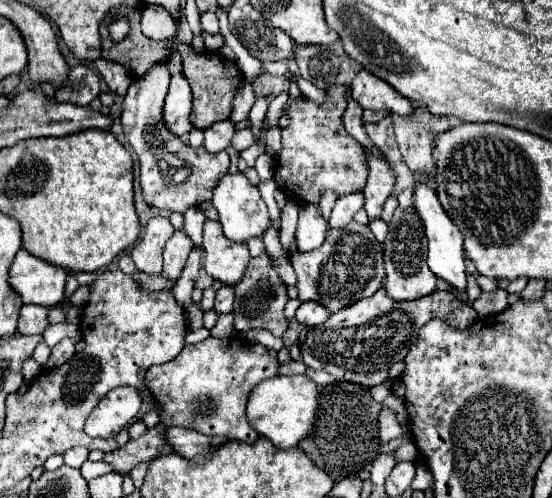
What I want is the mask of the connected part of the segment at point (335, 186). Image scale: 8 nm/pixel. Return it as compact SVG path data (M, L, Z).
M332 85L326 93L324 105L300 97L288 99L282 113L290 119L288 127L282 129L282 149L274 159L274 177L278 179L278 189L296 201L318 203L320 195L330 189L338 197L362 191L368 177L368 167L364 167L364 151L360 143L350 137L342 125L342 113L346 111L346 93L344 85Z

